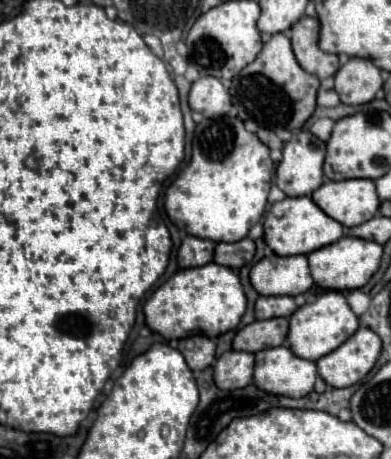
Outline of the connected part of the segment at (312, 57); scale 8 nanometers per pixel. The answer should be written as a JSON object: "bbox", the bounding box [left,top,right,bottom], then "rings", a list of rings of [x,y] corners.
{"bbox":[292,17,340,79],"rings":[[[302,17],[292,27],[292,49],[304,71],[316,75],[318,79],[326,79],[338,71],[340,61],[338,55],[324,53],[318,47],[318,33],[320,21],[314,17]]]}

